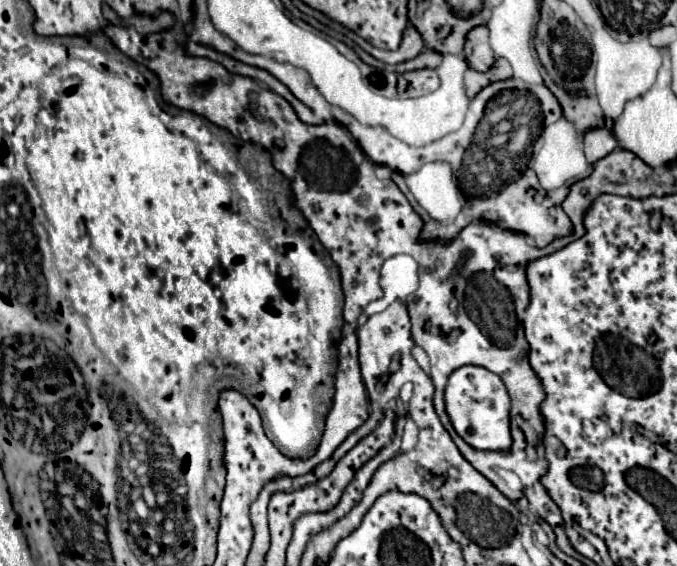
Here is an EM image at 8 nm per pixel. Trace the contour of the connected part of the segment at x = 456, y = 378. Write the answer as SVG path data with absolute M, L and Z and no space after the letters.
M461 366L457 368L445 388L445 410L455 432L475 450L509 452L511 432L509 432L509 410L511 400L503 380L481 368L481 366Z

